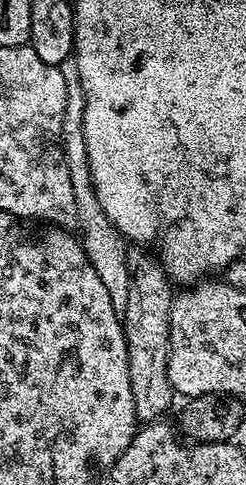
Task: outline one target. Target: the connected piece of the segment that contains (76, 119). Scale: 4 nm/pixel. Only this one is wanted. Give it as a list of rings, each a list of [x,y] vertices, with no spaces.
[[[74,56],[66,57],[59,70],[65,75],[65,119],[63,120],[63,150],[66,155],[66,165],[69,167],[69,175],[73,184],[74,210],[73,217],[77,219],[79,225],[79,238],[86,251],[86,257],[90,265],[97,271],[101,278],[101,283],[109,291],[113,307],[120,313],[125,309],[125,304],[129,297],[129,279],[131,276],[128,271],[128,244],[126,238],[120,235],[112,225],[112,221],[105,215],[104,208],[97,200],[96,189],[92,185],[91,172],[88,167],[88,152],[85,151],[85,141],[83,133],[84,121],[84,91],[81,87],[80,72]]]

